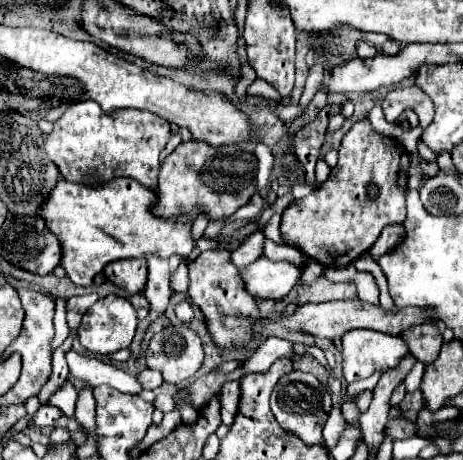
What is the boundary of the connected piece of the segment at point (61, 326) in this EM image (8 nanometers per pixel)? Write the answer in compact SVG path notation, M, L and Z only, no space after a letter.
M59 298L55 301L55 304L55 314L53 319L55 335L51 342L53 349L60 346L69 334L69 328L66 321L66 301Z

